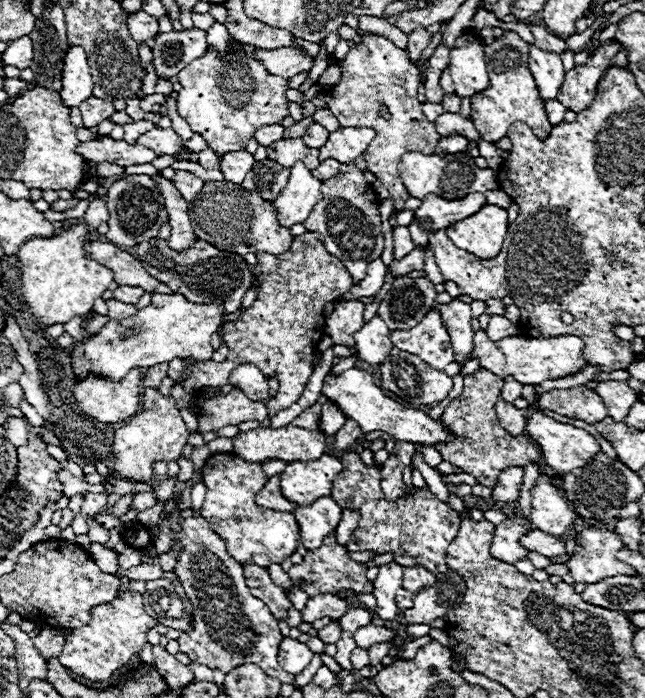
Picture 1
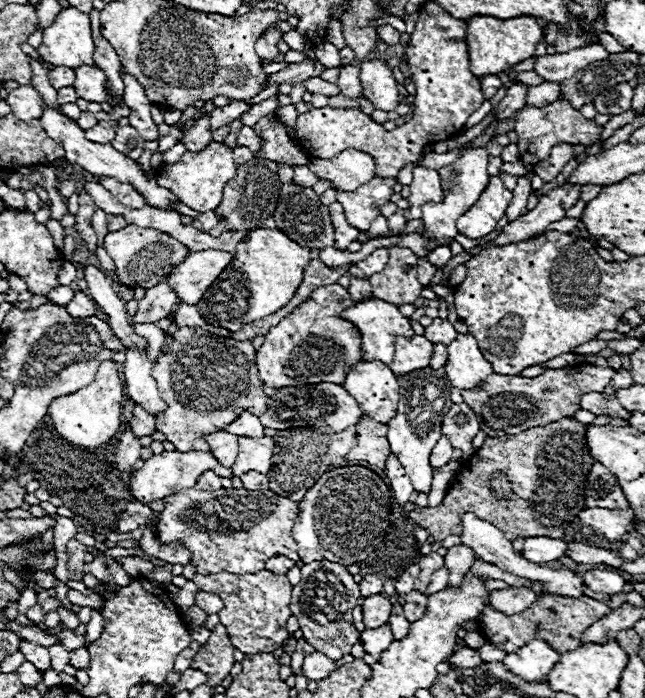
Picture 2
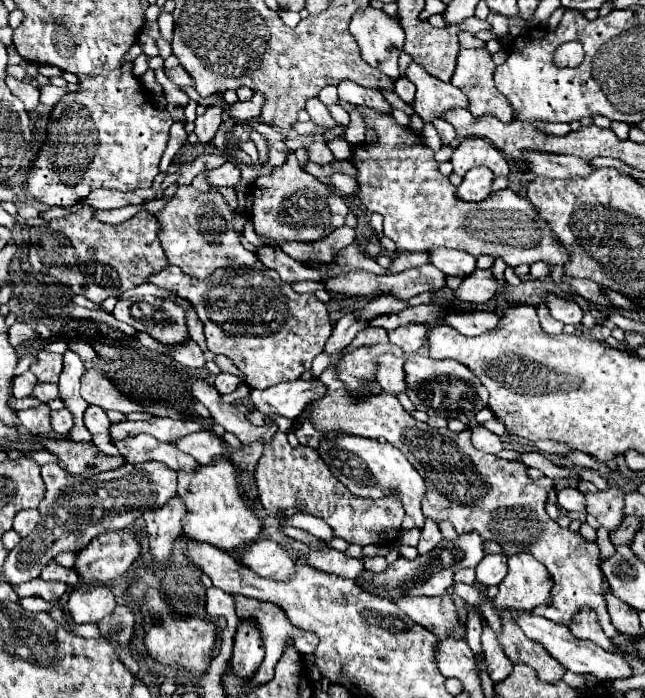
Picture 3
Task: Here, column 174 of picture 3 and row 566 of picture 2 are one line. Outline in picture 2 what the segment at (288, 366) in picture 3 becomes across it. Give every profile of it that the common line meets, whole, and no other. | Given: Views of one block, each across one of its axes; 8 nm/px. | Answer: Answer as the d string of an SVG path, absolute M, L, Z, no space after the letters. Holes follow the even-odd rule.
M276 556L276 558L272 558L272 560L266 562L266 570L284 576L284 574L294 566L294 564L296 564L296 562L294 562L294 560L288 560L286 556Z

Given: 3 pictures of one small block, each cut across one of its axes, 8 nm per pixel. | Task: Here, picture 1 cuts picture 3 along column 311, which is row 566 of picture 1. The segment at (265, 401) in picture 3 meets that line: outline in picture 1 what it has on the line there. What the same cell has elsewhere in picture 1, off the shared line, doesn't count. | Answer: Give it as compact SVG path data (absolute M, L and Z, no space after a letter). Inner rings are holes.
M398 562L382 564L380 572L374 580L374 596L378 602L378 616L382 620L394 620L398 606L396 606L396 590L402 588L404 568Z

